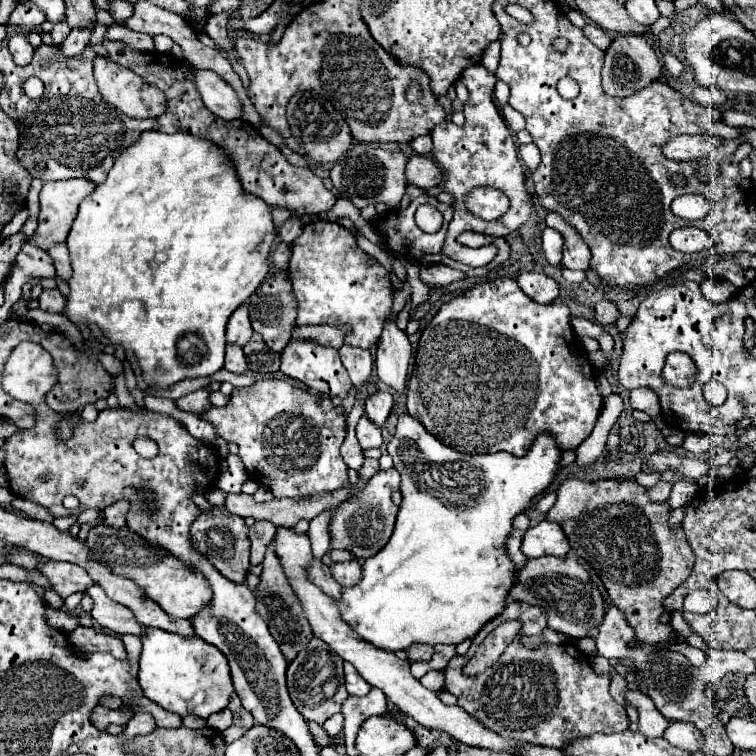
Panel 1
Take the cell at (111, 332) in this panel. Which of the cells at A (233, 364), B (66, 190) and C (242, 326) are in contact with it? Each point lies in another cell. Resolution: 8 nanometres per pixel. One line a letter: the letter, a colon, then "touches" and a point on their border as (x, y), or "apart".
A: touches (224, 354)
B: touches (77, 212)
C: touches (229, 318)

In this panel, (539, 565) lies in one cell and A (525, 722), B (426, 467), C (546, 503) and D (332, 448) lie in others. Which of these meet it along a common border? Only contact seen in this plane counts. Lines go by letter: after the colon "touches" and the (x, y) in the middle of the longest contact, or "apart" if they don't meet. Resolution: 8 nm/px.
A: touches (532, 605)
B: touches (513, 583)
C: apart
D: apart

